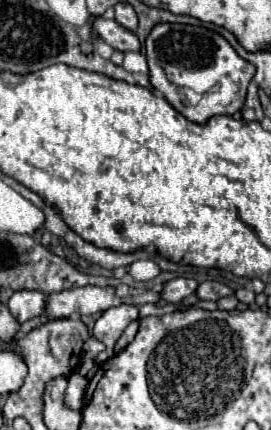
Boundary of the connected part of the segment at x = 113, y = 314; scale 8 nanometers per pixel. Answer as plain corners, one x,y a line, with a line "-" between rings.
121,304
121,306
115,306
115,308
109,308
105,310
95,326
93,326
93,338
103,342
105,344
105,352
101,352
97,356
97,362
105,362
107,358
113,356
113,346
115,342
119,340
119,336
123,334
123,330
127,328
129,322
137,320
139,316
139,310
137,306
131,306
131,304

